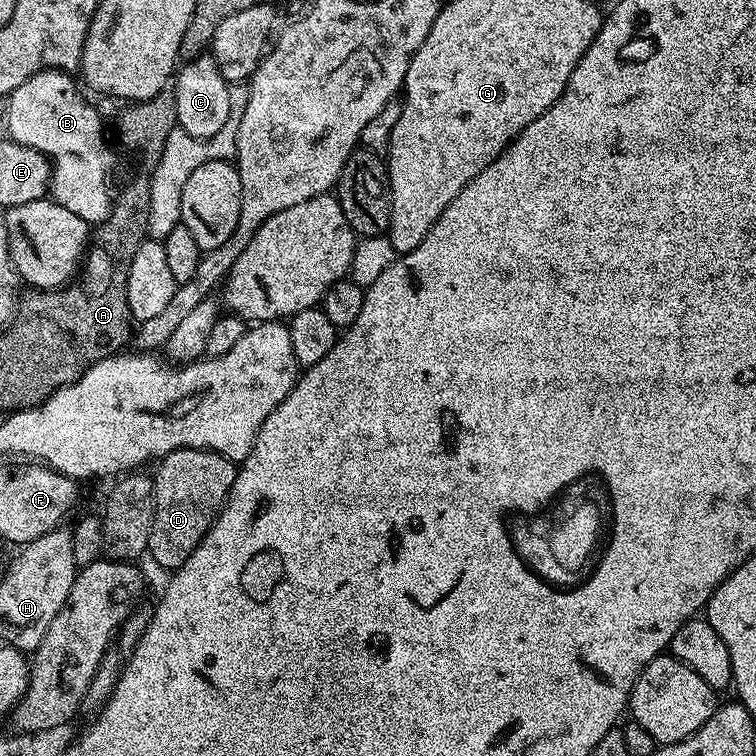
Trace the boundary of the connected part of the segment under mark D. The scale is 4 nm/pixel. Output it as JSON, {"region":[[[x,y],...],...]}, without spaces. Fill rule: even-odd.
{"region":[[[179,448],[159,461],[152,482],[152,533],[147,555],[160,568],[175,570],[194,554],[228,500],[237,465],[205,448]]]}

